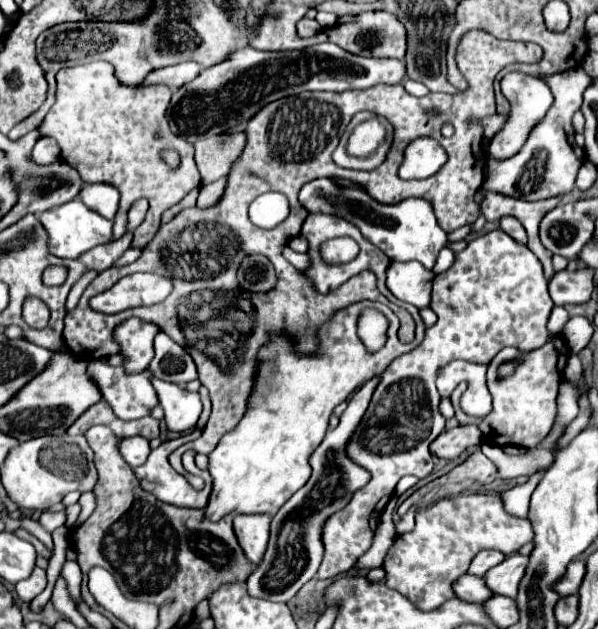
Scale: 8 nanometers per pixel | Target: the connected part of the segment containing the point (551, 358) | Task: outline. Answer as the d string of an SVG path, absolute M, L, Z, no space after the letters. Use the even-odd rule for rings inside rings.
M555 336L555 340L547 340L541 348L531 352L521 352L517 348L503 348L495 354L495 358L489 362L487 370L487 388L493 396L493 408L487 416L477 418L463 412L459 406L459 400L467 386L459 384L451 394L451 402L455 409L455 418L459 424L475 424L483 432L483 440L489 444L497 444L499 447L513 444L527 450L535 448L551 430L555 420L555 398L557 398L557 386L563 380L563 368L569 358L569 348L565 346L561 336ZM505 362L517 362L513 374L501 378L499 366Z

